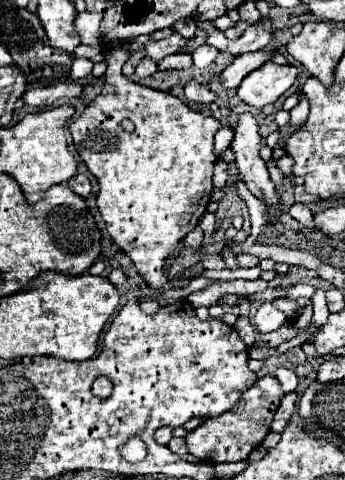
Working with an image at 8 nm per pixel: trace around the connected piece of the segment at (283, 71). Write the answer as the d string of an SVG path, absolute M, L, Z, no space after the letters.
M266 62L254 72L250 72L240 86L236 88L238 96L242 102L254 108L264 108L266 104L276 102L296 80L296 66L292 64L276 64L276 62Z

